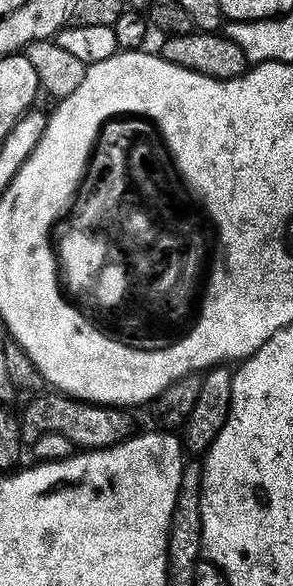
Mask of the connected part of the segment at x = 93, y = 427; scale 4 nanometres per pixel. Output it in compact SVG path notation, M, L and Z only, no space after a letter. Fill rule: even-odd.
M50 391L47 397L38 397L23 413L20 413L23 442L32 443L49 433L64 435L74 444L75 450L93 451L111 449L135 436L134 421L127 410L109 405L88 405L85 401L75 401L65 395Z

